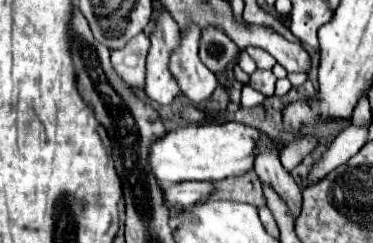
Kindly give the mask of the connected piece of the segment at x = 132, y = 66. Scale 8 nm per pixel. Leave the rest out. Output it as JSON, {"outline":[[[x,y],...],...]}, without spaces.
{"outline":[[[144,32],[136,36],[130,44],[120,50],[113,50],[110,56],[114,70],[130,88],[145,89],[146,57],[150,48],[150,40]]]}

